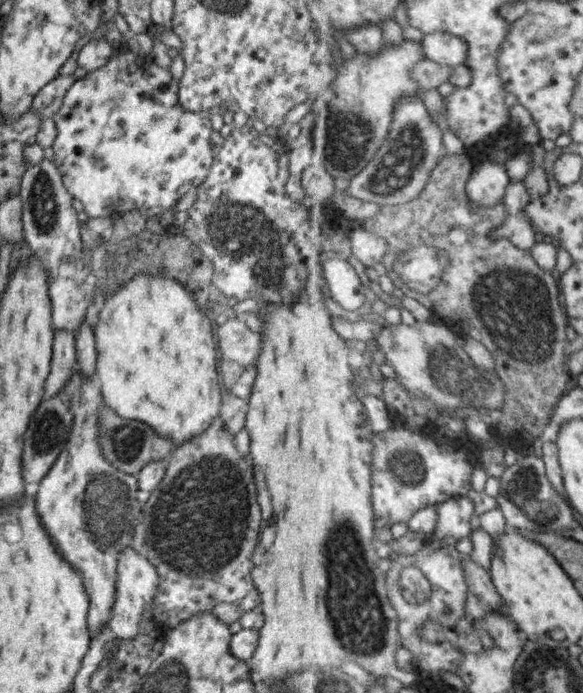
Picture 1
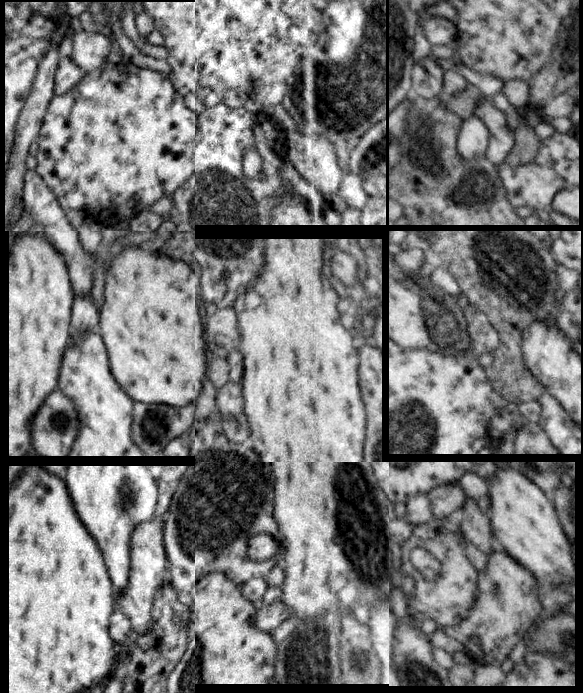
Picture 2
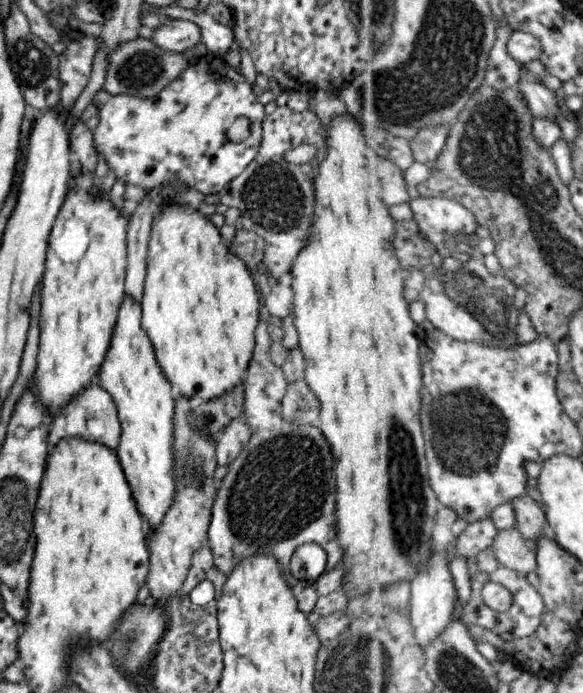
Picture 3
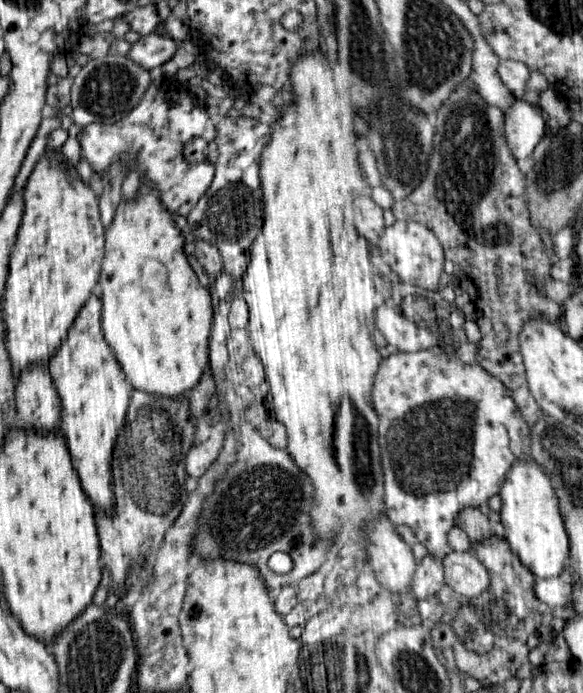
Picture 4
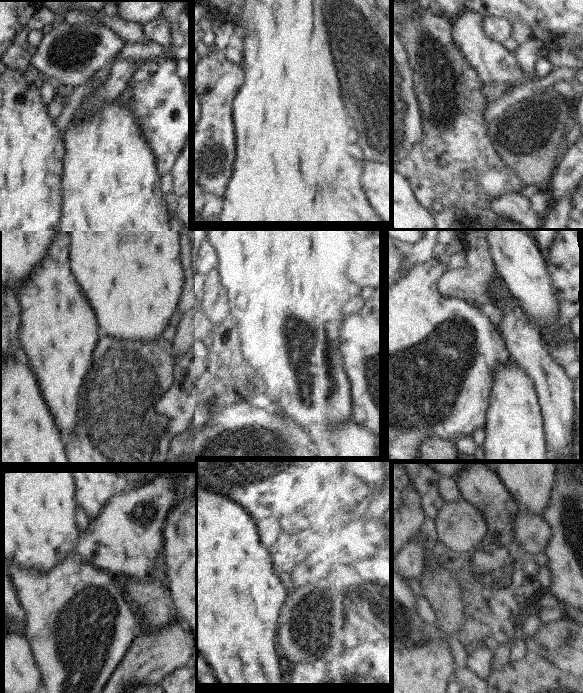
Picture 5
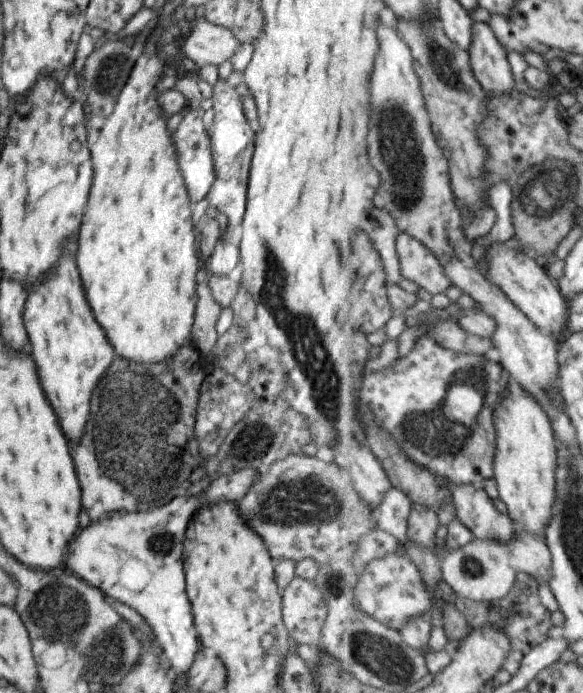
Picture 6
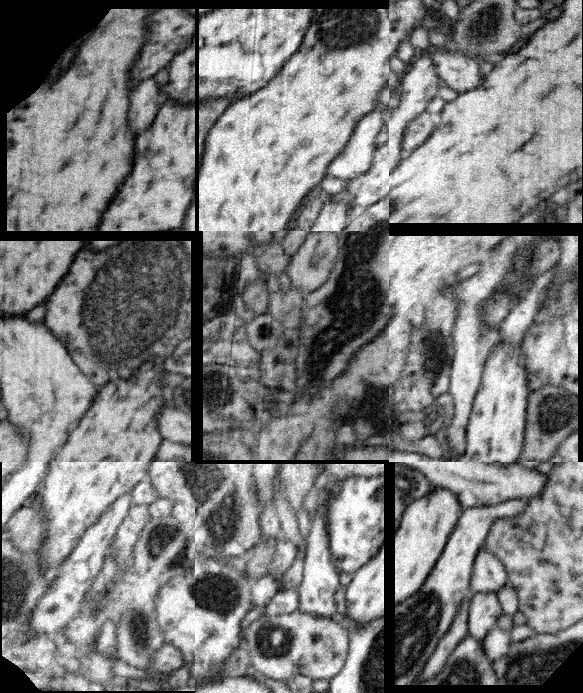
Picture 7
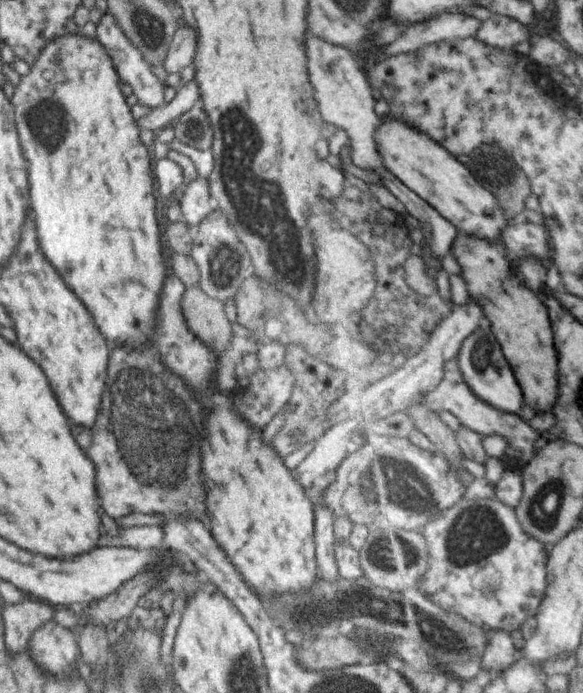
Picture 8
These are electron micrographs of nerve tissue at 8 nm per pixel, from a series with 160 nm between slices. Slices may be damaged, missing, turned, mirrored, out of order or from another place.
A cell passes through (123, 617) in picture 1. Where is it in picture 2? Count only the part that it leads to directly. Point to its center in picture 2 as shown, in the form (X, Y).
(148, 572)

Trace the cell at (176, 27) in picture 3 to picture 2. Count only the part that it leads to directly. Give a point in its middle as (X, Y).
(91, 49)

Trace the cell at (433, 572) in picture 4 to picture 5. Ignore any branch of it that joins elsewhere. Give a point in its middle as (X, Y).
(410, 563)

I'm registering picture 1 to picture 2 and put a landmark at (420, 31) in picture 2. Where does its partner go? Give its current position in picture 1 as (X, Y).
(444, 57)

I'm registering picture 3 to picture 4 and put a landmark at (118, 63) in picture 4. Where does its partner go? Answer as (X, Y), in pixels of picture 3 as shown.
(156, 43)

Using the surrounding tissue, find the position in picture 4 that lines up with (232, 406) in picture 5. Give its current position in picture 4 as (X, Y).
(265, 448)

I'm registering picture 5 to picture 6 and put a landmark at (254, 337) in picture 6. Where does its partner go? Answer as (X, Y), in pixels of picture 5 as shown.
(223, 289)

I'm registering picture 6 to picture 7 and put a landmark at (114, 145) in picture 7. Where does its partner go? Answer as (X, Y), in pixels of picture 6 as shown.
(11, 322)

